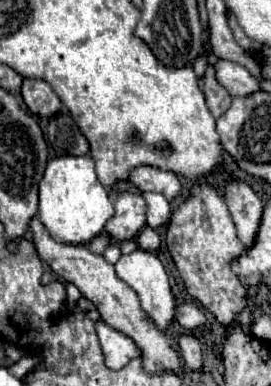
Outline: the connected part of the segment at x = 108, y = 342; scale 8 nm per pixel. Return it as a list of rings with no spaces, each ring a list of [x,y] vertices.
[[[99,321],[95,325],[95,329],[97,329],[97,335],[99,335],[99,345],[103,349],[105,365],[109,369],[123,369],[131,359],[141,355],[141,349],[125,333],[105,325],[103,321]]]

